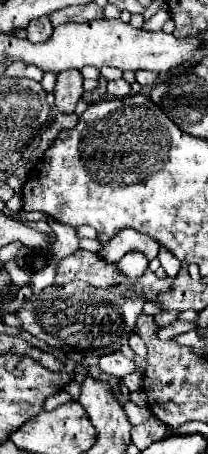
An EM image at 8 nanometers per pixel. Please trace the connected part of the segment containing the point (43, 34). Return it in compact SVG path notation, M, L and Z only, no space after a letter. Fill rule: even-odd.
M36 18L34 22L30 22L30 26L26 28L26 34L28 34L28 40L30 42L46 42L50 36L52 36L52 24L48 18Z

